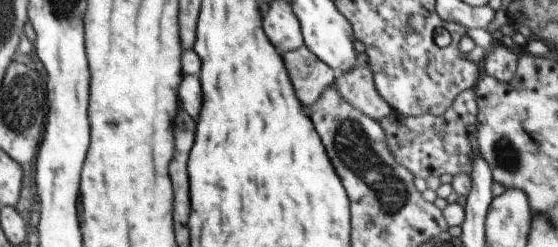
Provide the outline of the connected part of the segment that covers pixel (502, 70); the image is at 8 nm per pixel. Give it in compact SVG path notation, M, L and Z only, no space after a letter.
M499 44L494 45L480 63L480 71L499 83L509 83L515 76L518 58L510 48Z

